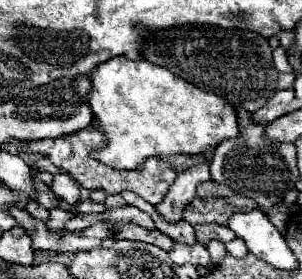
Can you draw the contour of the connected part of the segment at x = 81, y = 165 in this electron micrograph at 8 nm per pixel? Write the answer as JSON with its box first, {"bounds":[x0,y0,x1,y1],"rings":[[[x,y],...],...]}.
{"bounds":[18,127,178,205],"rings":[[[90,127],[90,129],[82,129],[78,133],[72,133],[70,137],[41,139],[32,141],[30,145],[20,143],[18,147],[20,147],[20,151],[32,151],[32,153],[46,155],[58,169],[70,173],[80,183],[80,187],[84,187],[84,189],[102,189],[108,195],[116,195],[116,193],[122,193],[122,191],[132,191],[138,197],[142,197],[144,201],[148,201],[152,205],[158,205],[166,197],[166,193],[168,193],[170,185],[174,183],[174,179],[178,177],[176,167],[172,163],[168,163],[168,161],[152,159],[150,157],[150,159],[146,159],[144,167],[138,169],[138,171],[110,169],[108,165],[102,165],[100,161],[96,161],[94,157],[90,157],[92,151],[100,149],[106,143],[106,137],[98,129]]]}

